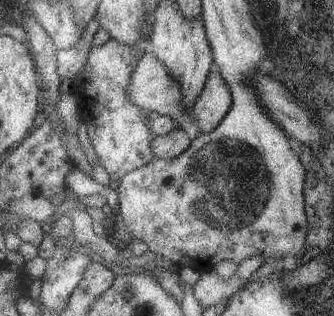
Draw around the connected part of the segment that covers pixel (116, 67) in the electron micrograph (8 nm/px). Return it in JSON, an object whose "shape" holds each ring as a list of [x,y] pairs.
{"shape":[[[111,38],[99,47],[90,47],[80,73],[70,80],[70,93],[77,100],[79,120],[86,126],[91,150],[110,179],[120,179],[154,159],[150,141],[153,135],[146,125],[146,111],[138,109],[126,95],[126,87],[134,67],[141,59],[132,46],[117,43]]]}

